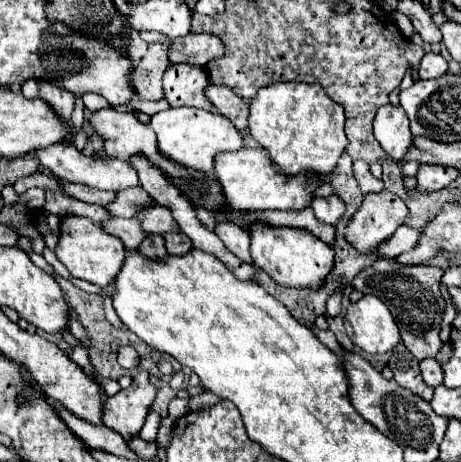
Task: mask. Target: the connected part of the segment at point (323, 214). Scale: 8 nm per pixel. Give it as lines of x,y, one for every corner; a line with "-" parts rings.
336,196
328,198
314,198
310,202
310,208
314,210
314,216
324,224
336,224
338,218
344,214
344,202

